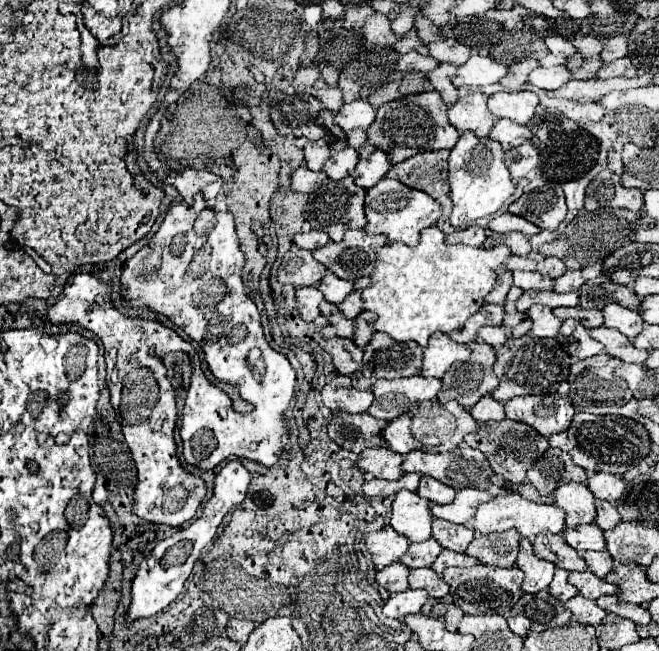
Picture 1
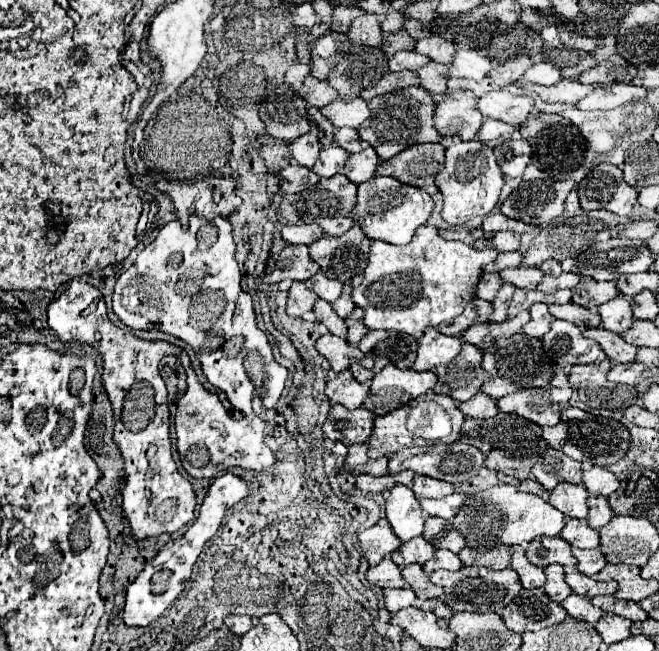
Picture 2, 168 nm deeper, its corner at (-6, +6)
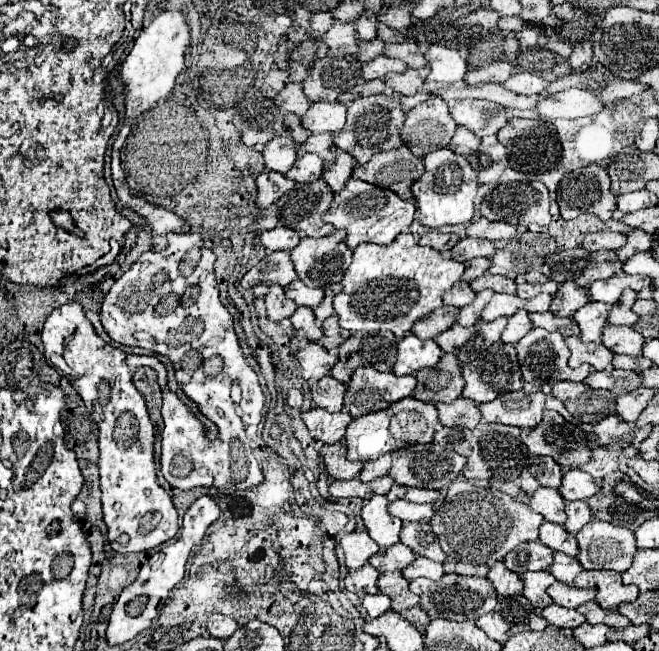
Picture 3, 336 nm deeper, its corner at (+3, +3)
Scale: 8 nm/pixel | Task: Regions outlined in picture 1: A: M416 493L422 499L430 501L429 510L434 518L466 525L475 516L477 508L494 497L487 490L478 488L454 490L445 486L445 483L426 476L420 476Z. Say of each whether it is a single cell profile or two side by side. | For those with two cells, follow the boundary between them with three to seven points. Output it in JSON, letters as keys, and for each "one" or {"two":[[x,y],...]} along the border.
{"A":{"two":[[456,490],[454,497],[448,502],[444,504],[430,503]]}}

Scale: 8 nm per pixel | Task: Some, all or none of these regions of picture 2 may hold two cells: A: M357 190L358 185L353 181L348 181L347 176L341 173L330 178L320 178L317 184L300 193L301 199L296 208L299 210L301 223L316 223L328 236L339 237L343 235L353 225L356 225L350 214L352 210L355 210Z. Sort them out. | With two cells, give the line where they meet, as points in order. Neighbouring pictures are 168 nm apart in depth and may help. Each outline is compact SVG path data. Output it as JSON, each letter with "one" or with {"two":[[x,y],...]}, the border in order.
{"A":"one"}

